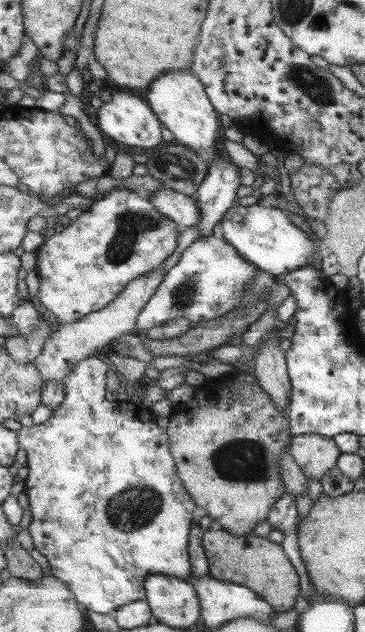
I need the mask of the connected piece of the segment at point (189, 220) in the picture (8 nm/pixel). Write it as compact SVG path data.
M164 187L153 196L147 195L147 198L151 199L151 203L168 219L186 227L197 226L200 210L197 200L191 199L191 196Z

